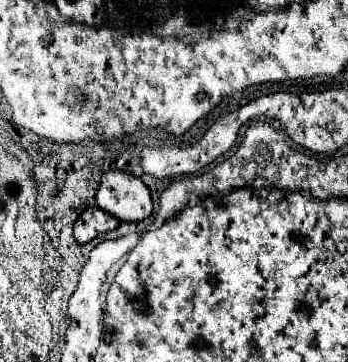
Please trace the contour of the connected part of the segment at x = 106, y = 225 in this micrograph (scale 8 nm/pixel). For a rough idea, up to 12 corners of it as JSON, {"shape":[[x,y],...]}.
{"shape":[[88,207],[74,223],[84,245],[116,229],[120,221],[100,207]]}

